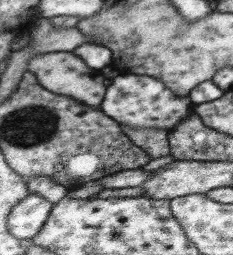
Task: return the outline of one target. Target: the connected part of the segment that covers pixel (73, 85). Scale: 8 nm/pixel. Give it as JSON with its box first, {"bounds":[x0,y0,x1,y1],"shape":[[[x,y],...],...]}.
{"bounds":[27,51,108,108],"shape":[[[67,51],[37,53],[27,63],[27,71],[33,73],[37,82],[49,92],[70,96],[93,108],[100,107],[105,95],[104,85],[108,85],[108,83],[104,83],[104,76],[100,75],[100,71],[94,71],[94,68],[87,65],[80,57]]]}

